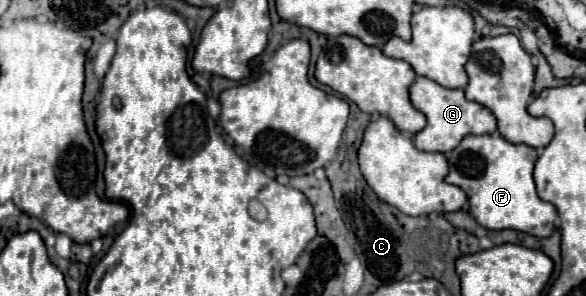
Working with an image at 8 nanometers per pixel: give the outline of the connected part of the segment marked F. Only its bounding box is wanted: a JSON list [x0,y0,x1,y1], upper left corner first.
[447,133,557,237]

